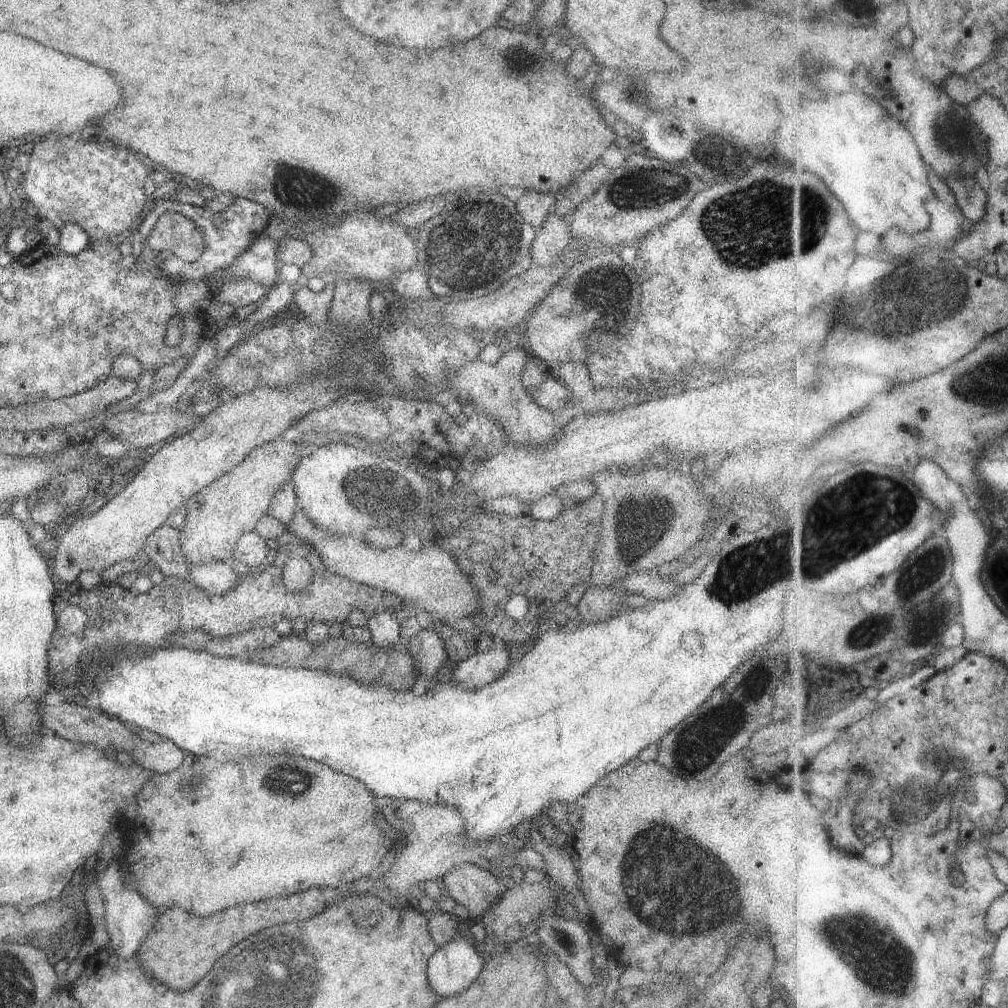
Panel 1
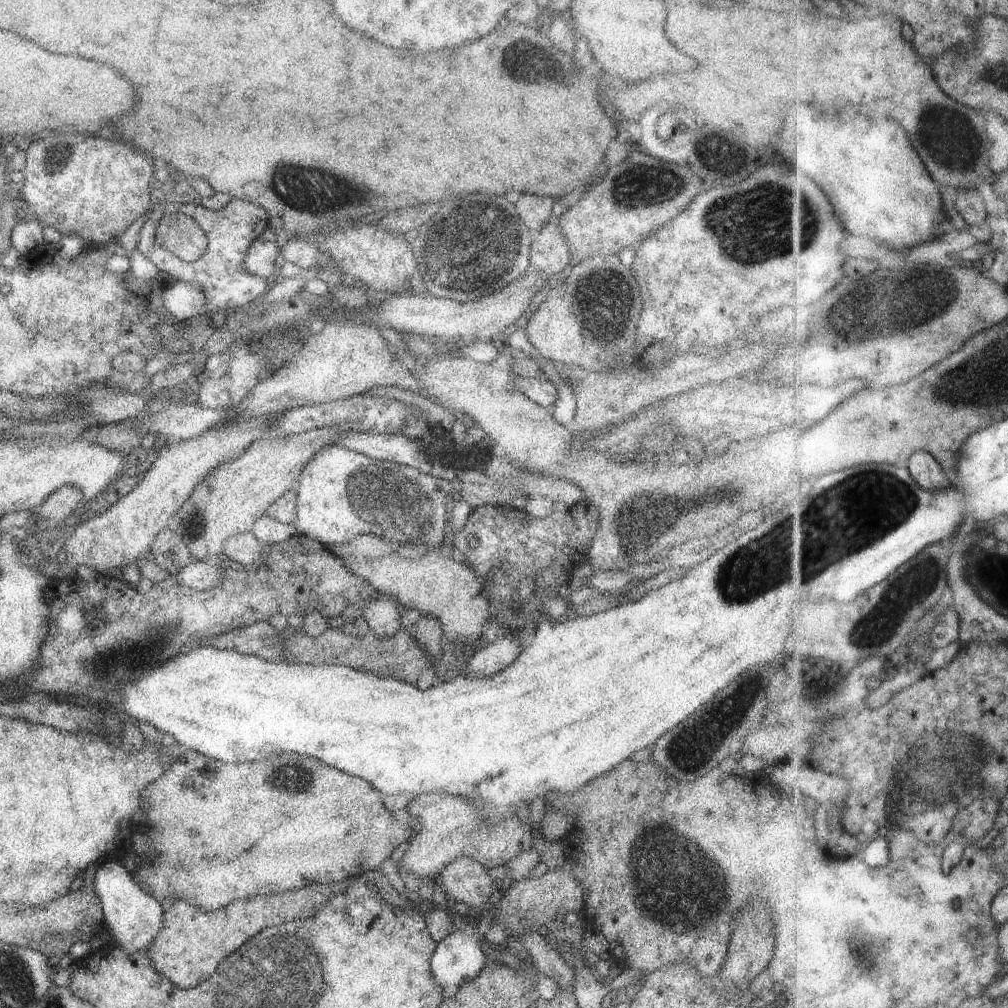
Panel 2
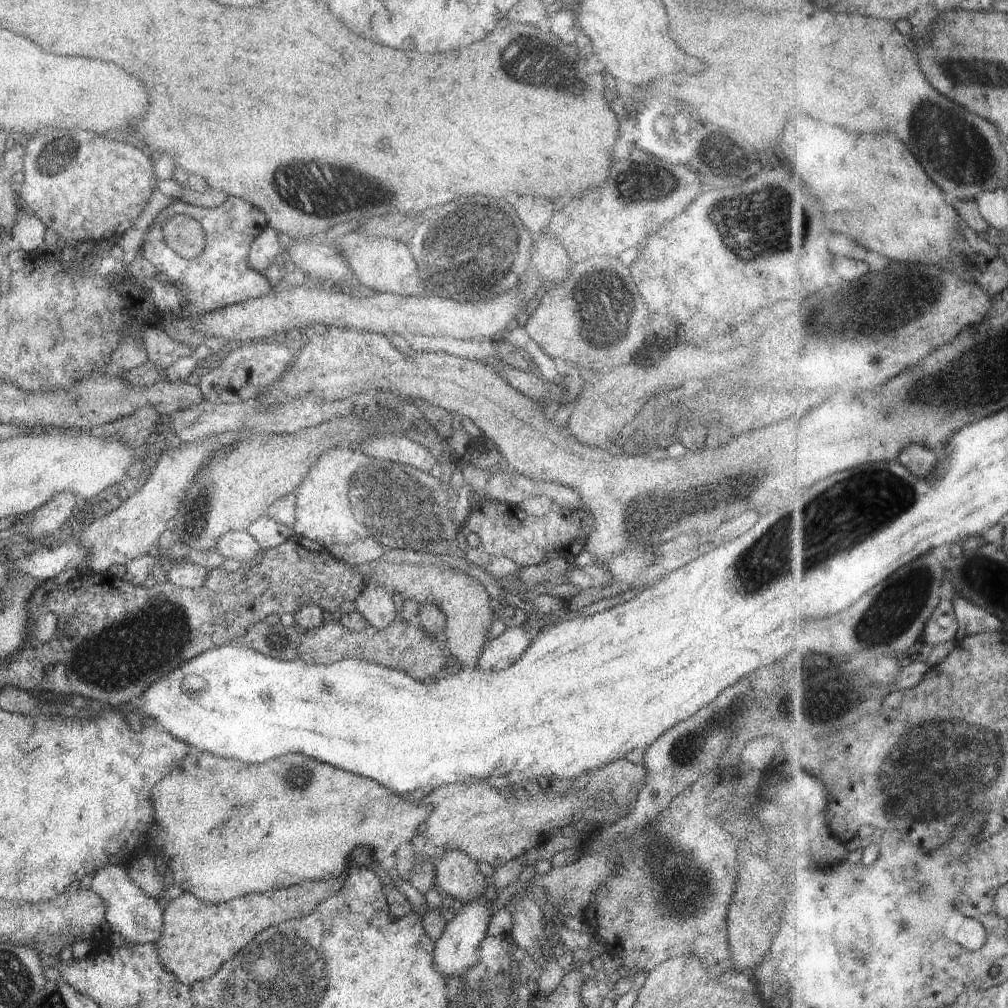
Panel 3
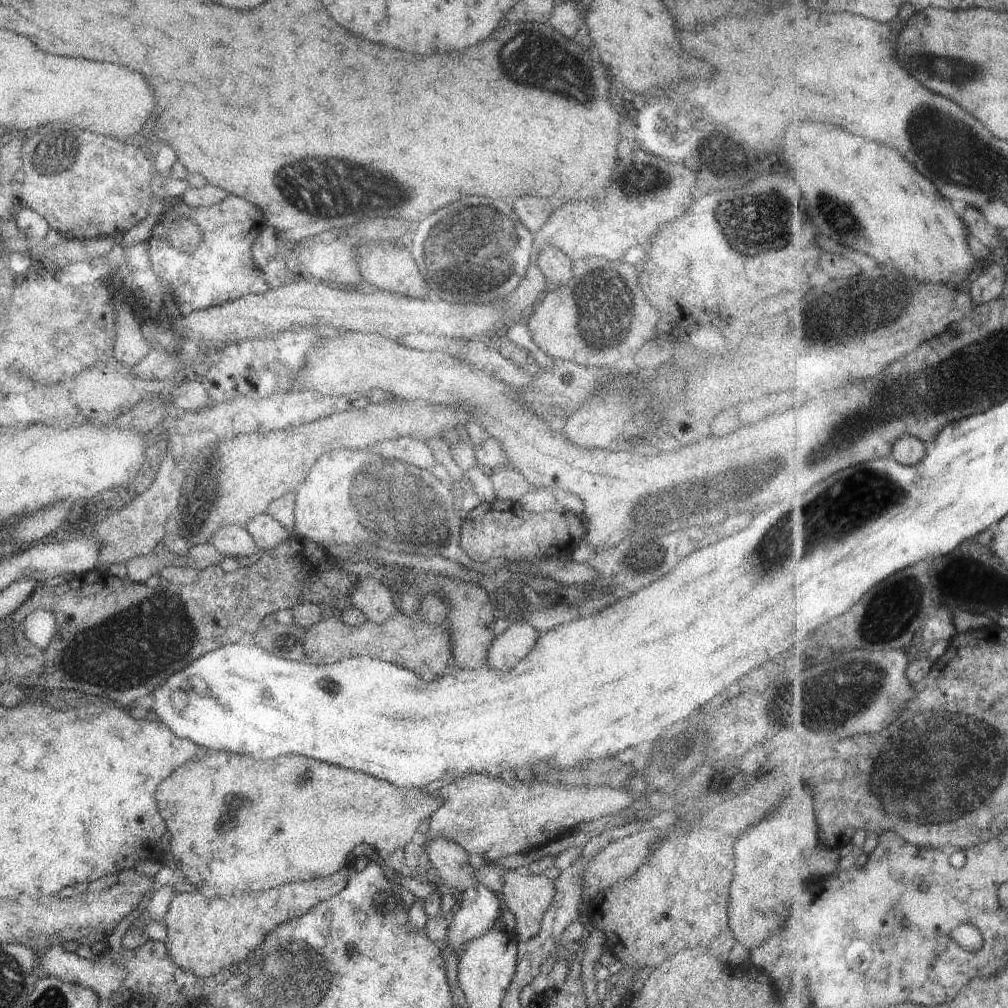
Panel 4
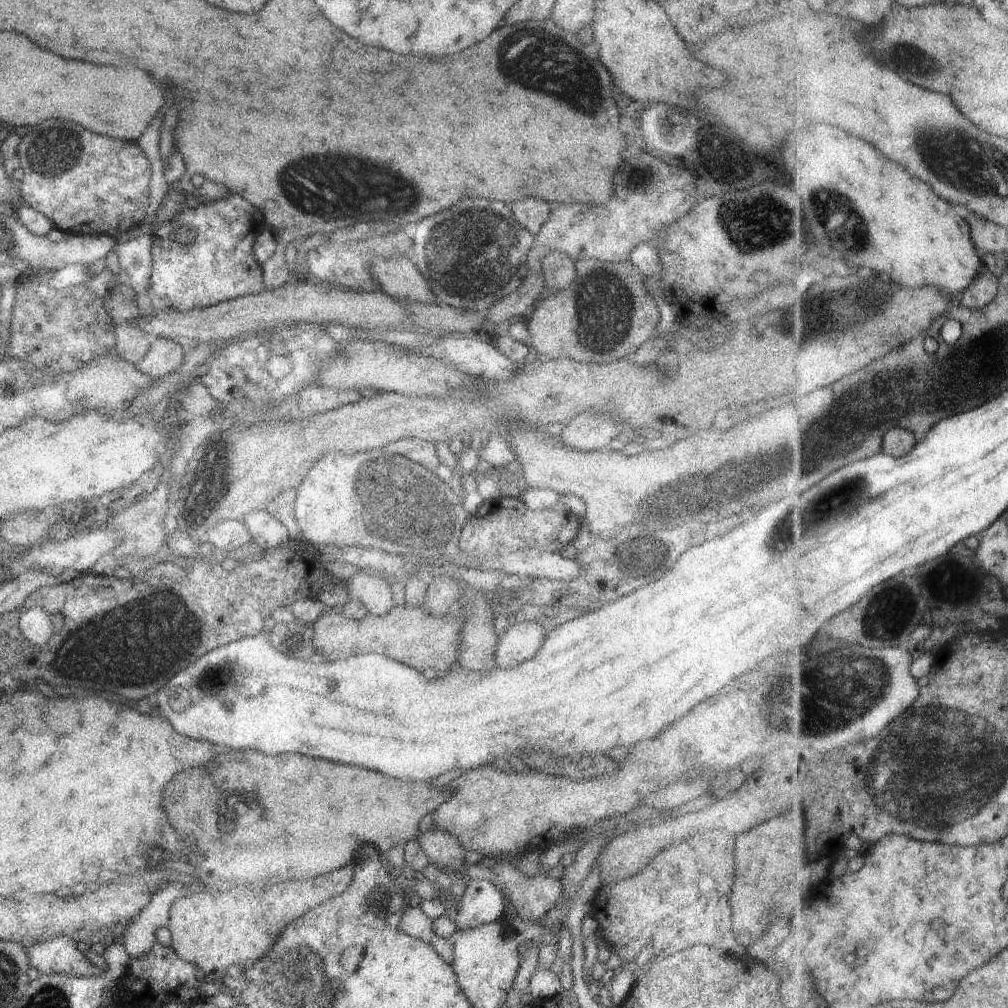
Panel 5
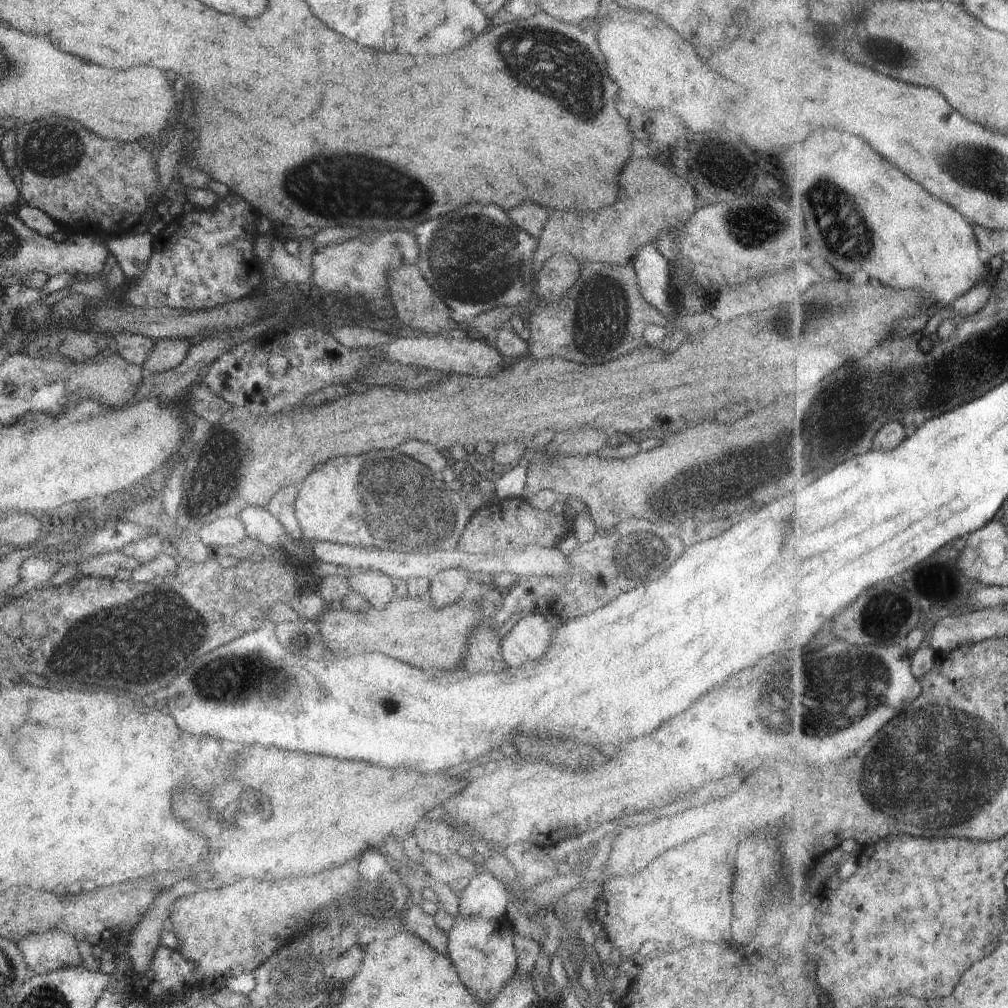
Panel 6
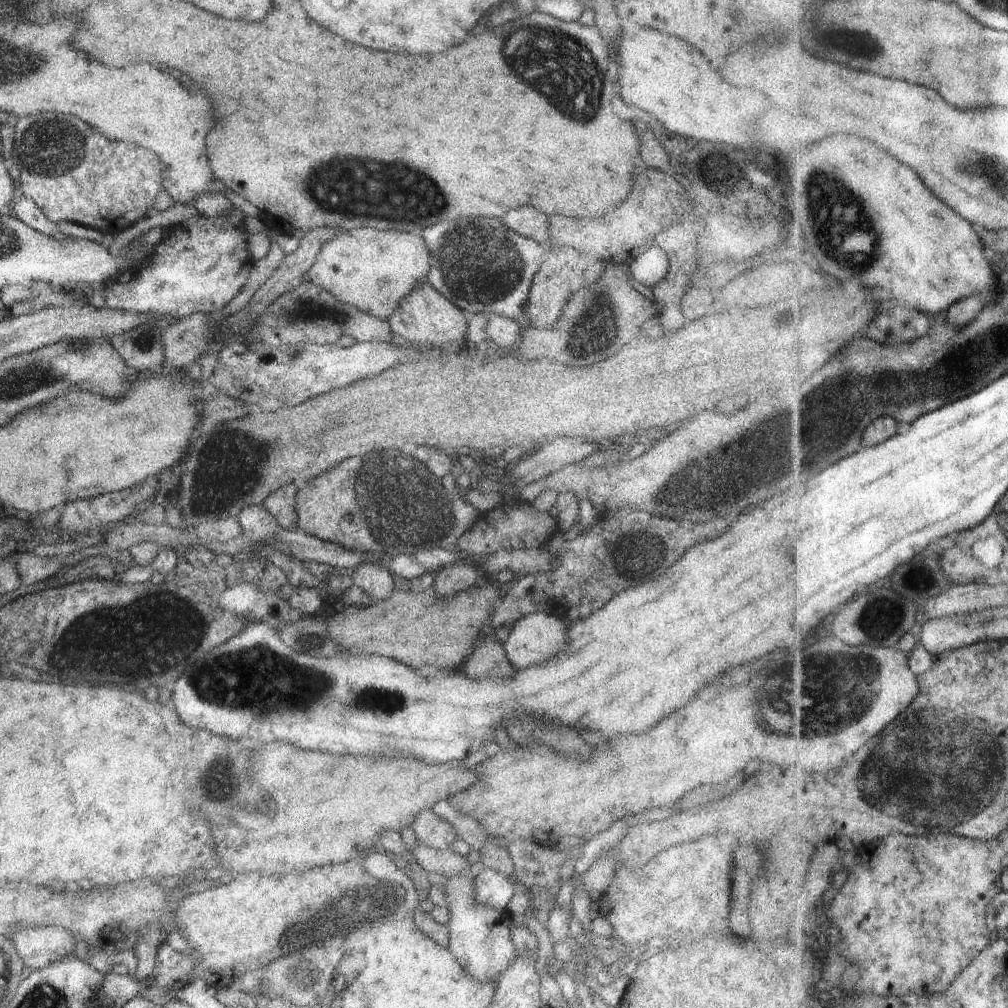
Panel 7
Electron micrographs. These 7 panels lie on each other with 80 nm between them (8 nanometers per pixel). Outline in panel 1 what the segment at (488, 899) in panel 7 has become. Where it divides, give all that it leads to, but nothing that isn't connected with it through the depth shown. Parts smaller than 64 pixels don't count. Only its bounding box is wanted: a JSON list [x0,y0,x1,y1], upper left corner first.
[427,932,485,999]

